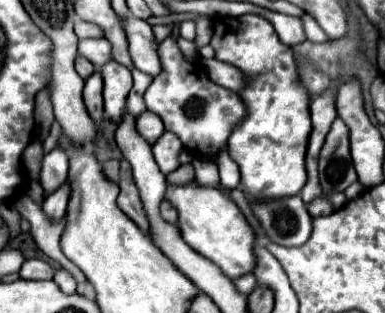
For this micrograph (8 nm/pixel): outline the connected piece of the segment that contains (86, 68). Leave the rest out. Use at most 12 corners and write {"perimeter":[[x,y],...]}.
{"perimeter":[[77,56],[75,70],[85,80],[95,72],[95,66]]}

